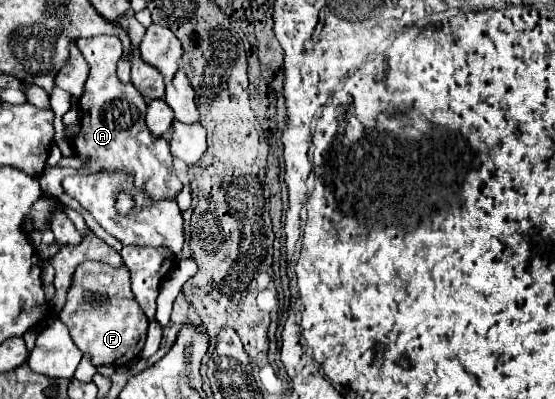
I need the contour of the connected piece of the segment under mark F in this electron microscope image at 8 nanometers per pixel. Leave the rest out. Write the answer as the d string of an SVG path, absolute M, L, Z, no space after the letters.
M94 260L82 262L72 274L68 298L58 318L68 326L72 340L82 350L82 354L90 356L94 366L108 364L122 368L142 352L146 342L148 318L132 296L126 266L114 268Z

